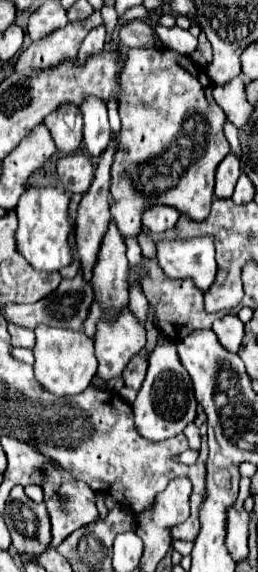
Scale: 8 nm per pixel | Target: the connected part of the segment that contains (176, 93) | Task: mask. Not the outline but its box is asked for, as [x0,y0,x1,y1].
[111,49,229,235]

